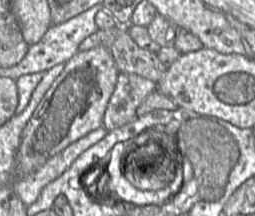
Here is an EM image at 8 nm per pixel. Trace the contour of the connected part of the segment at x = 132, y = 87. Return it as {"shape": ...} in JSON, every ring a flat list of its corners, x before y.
{"shape":[[119,73,102,126,109,132,133,121,137,108,156,89,156,82,136,74]]}

